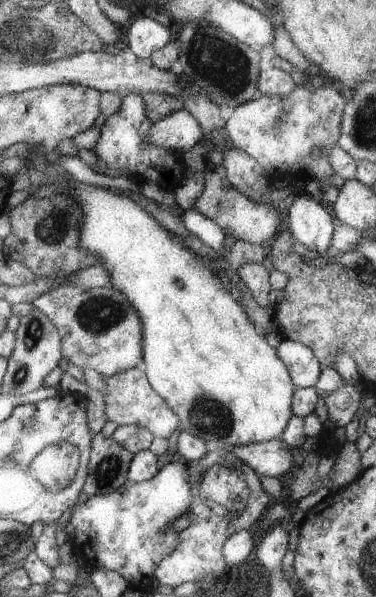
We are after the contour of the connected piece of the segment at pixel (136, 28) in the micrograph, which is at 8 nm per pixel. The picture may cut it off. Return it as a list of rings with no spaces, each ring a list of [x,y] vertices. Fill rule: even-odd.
[[[140,16],[126,29],[127,46],[140,60],[149,61],[154,52],[171,42],[170,29],[148,16]]]

